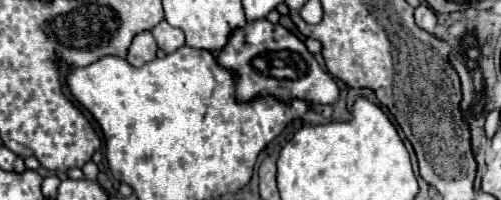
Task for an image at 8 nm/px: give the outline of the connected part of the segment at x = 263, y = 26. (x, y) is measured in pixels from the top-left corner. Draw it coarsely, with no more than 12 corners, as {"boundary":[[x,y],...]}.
{"boundary":[[267,19],[237,29],[217,61],[237,99],[321,105],[339,87],[307,47]]}

